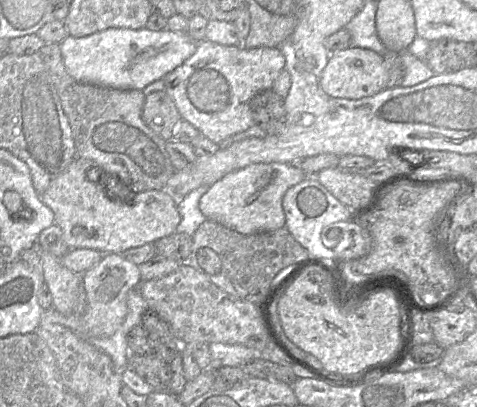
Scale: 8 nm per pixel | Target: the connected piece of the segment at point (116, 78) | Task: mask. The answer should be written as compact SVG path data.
M109 28L85 37L68 35L60 44L66 71L82 83L114 89L143 90L182 65L196 51L197 42L188 33L168 29Z

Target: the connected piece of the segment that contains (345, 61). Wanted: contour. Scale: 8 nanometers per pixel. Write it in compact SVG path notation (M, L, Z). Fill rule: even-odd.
M348 47L329 55L319 82L323 91L336 98L357 100L373 96L387 88L389 73L383 56L370 49Z

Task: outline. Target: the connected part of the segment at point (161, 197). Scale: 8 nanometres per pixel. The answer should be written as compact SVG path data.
M76 157L40 195L55 215L64 241L70 249L88 248L104 254L122 254L124 251L156 243L176 232L181 221L177 198L167 190L149 190L126 194L123 188L112 185L91 174L97 165L88 159Z

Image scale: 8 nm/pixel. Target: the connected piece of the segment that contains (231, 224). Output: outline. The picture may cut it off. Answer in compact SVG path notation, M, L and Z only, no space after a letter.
M256 163L226 174L209 187L199 201L204 216L244 235L276 230L285 226L283 196L306 174L297 164Z

